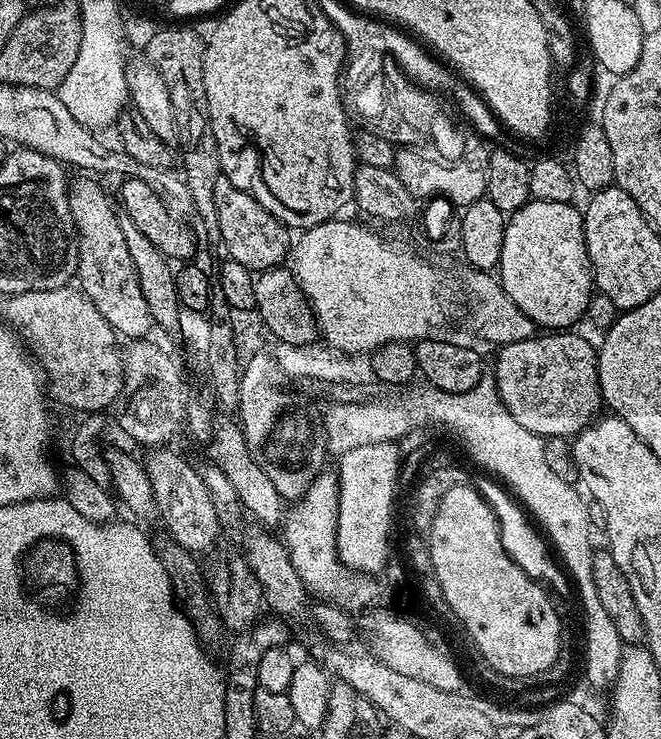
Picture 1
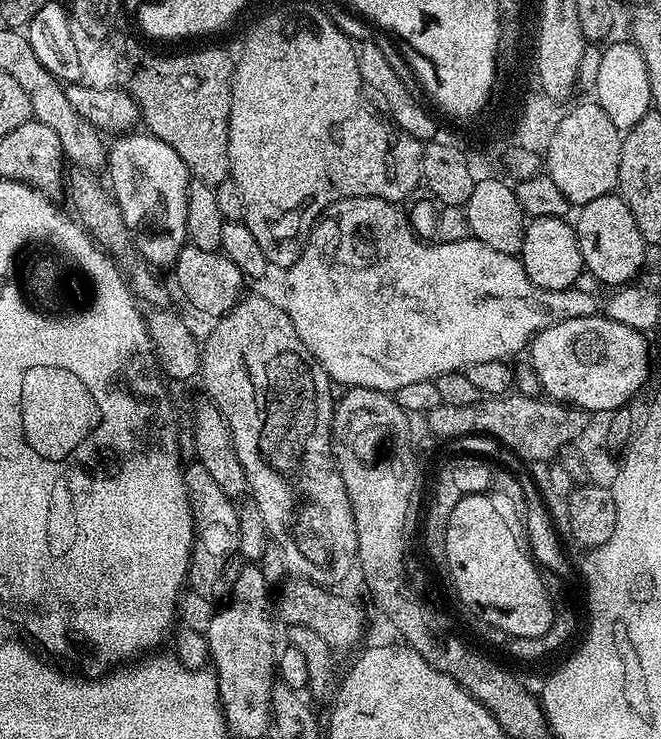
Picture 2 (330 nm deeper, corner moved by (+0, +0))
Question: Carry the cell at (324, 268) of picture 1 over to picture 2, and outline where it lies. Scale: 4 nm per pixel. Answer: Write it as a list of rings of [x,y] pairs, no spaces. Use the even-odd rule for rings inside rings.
[[[355,196],[331,204],[323,212],[312,228],[312,233],[300,252],[300,257],[291,266],[290,277],[290,312],[288,317],[306,350],[322,366],[329,381],[336,381],[348,388],[373,388],[376,391],[394,394],[402,386],[410,382],[435,380],[437,376],[447,372],[467,370],[478,362],[507,361],[508,356],[519,357],[519,352],[529,347],[532,337],[544,328],[570,318],[579,316],[594,316],[601,311],[602,300],[597,294],[586,294],[575,286],[562,290],[546,290],[542,286],[534,286],[526,274],[519,255],[502,254],[502,250],[490,250],[486,242],[469,238],[462,242],[425,242],[413,232],[408,225],[408,217],[403,211],[399,212],[397,205],[391,200],[383,200],[377,196]]]

